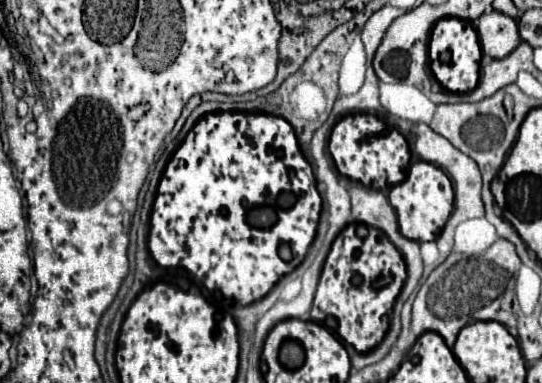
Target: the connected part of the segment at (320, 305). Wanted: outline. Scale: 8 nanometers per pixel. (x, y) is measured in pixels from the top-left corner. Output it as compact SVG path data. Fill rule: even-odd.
M352 223L332 243L328 253L314 307L314 321L334 321L334 333L350 343L356 351L372 351L386 335L390 327L390 315L394 301L406 281L406 263L402 253L390 243L390 239L374 227ZM360 275L362 283L354 285L352 277Z

